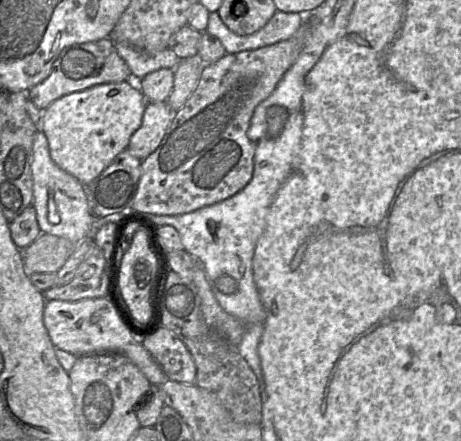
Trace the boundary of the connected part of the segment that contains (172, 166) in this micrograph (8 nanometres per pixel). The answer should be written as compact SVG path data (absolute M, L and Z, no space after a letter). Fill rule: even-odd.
M304 22L290 39L254 50L226 53L218 61L205 64L197 87L184 106L175 113L160 145L142 160L137 192L127 213L180 215L219 203L241 191L254 172L255 146L248 137L253 113L272 94L294 64L306 37L307 27Z

